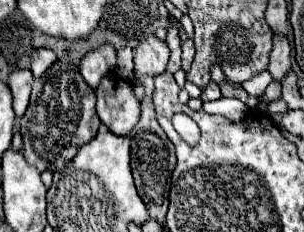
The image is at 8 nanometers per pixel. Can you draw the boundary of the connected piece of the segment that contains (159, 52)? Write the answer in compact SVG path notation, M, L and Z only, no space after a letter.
M155 35L145 37L143 41L139 41L139 45L133 51L133 61L135 61L135 75L161 75L167 67L169 61L169 47L159 41Z

